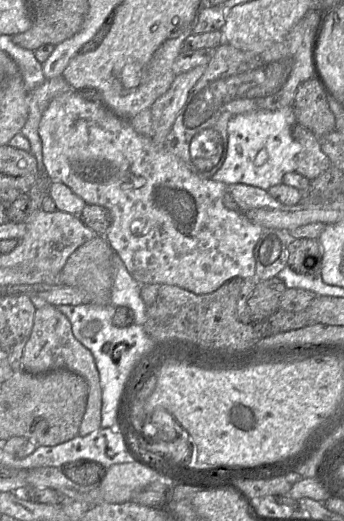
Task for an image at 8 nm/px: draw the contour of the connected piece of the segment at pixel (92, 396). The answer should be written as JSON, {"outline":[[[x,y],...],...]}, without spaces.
{"outline":[[[47,303],[35,311],[33,328],[22,354],[22,370],[40,375],[58,369],[66,369],[82,376],[88,385],[86,409],[78,436],[86,436],[99,429],[102,420],[102,389],[94,357],[75,338],[68,318],[56,306]]]}

